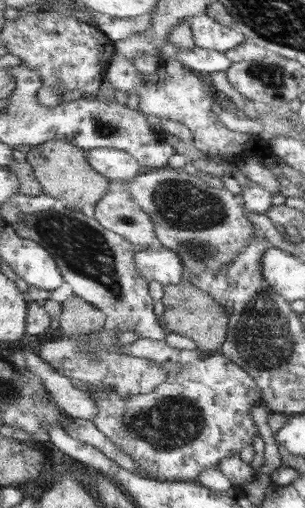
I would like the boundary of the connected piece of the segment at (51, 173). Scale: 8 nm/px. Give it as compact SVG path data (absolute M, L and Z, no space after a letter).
M50 140L31 146L26 153L27 161L34 168L37 181L43 186L44 194L58 201L58 206L69 206L81 210L85 204L95 206L108 193L111 180L89 164L88 151L64 140Z

